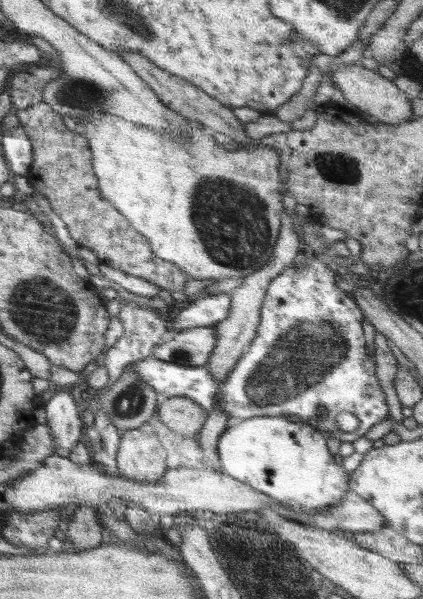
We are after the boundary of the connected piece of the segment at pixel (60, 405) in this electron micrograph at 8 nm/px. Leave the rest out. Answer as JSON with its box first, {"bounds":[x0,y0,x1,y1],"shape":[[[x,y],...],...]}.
{"bounds":[43,390,85,458],"shape":[[[70,390],[59,391],[44,404],[43,409],[53,438],[53,454],[66,458],[80,443],[80,434],[85,427],[74,397]]]}

